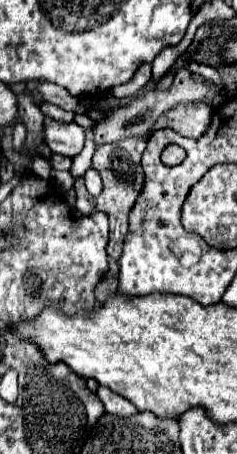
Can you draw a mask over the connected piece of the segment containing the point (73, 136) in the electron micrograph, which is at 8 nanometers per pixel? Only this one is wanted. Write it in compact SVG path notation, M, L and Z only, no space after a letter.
M45 117L43 133L45 133L47 147L53 153L75 157L83 149L85 133L77 123L63 123L63 121L55 121L51 117Z

